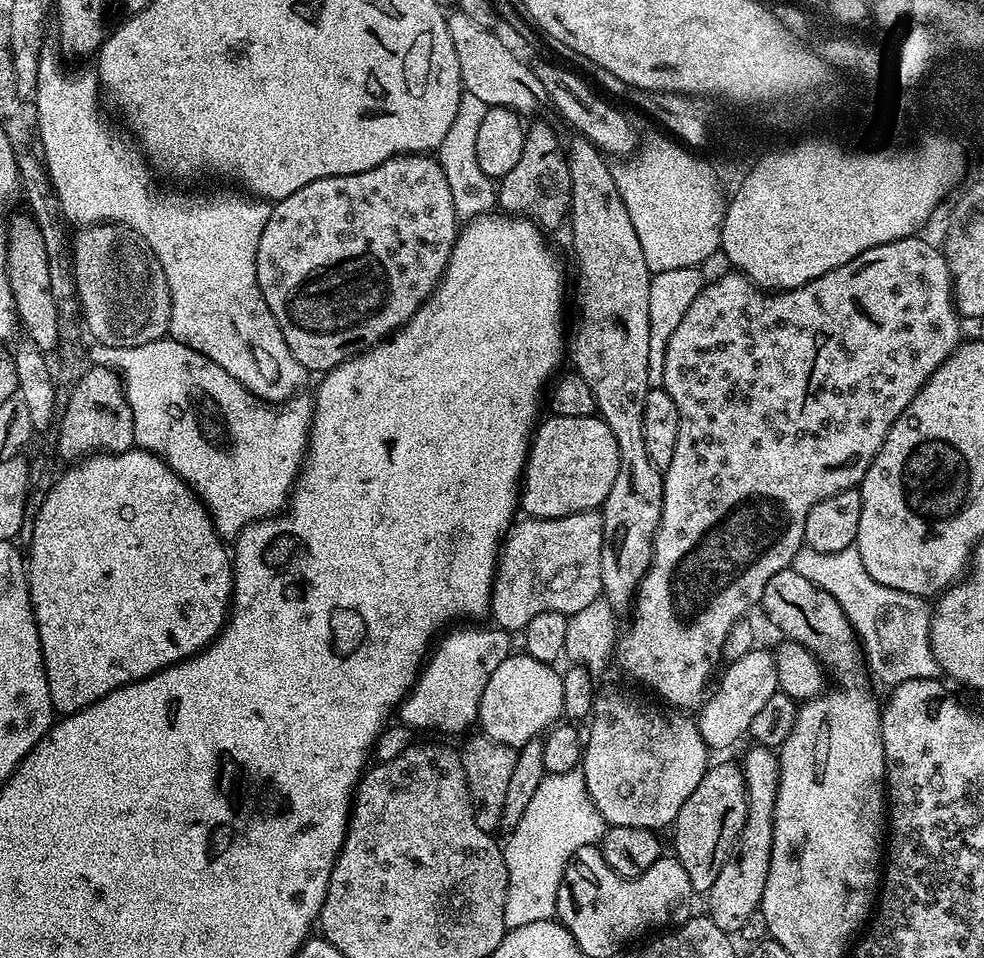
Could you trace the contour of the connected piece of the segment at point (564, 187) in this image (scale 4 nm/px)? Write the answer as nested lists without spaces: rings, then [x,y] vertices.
[[[548,124],[527,125],[522,142],[522,158],[514,170],[498,184],[498,204],[505,213],[523,216],[539,224],[541,229],[556,228],[565,223],[572,206],[572,187],[565,145]]]

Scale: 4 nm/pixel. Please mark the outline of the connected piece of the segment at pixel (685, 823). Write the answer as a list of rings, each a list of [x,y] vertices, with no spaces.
[[[728,760],[721,764],[713,763],[702,782],[698,782],[694,794],[682,802],[682,810],[678,810],[674,825],[674,856],[686,870],[693,893],[707,894],[712,889],[747,817],[748,791],[744,785],[743,767],[739,763],[731,764]]]

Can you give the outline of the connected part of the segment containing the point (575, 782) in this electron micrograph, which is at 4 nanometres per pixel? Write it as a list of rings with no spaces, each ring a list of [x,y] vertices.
[[[583,771],[548,774],[538,786],[530,806],[516,828],[511,829],[508,844],[503,845],[508,893],[504,911],[505,929],[542,922],[556,916],[556,899],[563,874],[580,847],[590,844],[584,828],[603,829],[605,822],[586,790]]]

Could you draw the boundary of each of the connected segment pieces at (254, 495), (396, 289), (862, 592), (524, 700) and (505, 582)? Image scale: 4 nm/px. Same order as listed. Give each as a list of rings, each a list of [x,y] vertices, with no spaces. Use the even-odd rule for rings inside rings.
[[[171,338],[146,342],[142,346],[130,346],[129,348],[101,347],[99,351],[99,363],[103,367],[119,372],[120,379],[124,382],[124,393],[130,402],[130,410],[134,414],[136,444],[143,448],[145,452],[152,452],[160,457],[186,483],[192,485],[192,489],[195,490],[197,496],[208,507],[208,512],[212,516],[212,521],[216,527],[216,533],[221,538],[235,538],[239,536],[240,531],[247,524],[253,524],[256,520],[266,520],[287,508],[292,489],[295,488],[296,480],[300,477],[300,469],[304,467],[304,457],[308,455],[308,435],[312,432],[312,409],[314,407],[314,400],[311,395],[297,394],[283,402],[260,400],[250,390],[246,390],[246,386],[242,386],[242,382],[238,382],[238,378],[230,378],[230,374],[226,374],[226,370],[222,370],[222,366],[218,366],[218,362],[210,362],[210,358],[198,354],[198,350],[190,350],[190,346]]]
[[[432,154],[391,156],[386,162],[365,172],[318,178],[302,186],[302,190],[294,190],[294,194],[275,201],[266,226],[259,229],[257,236],[260,237],[254,241],[256,273],[258,286],[262,290],[262,298],[266,298],[266,306],[270,306],[270,314],[274,314],[278,322],[286,338],[286,346],[290,346],[290,354],[294,354],[294,358],[298,358],[298,362],[309,373],[323,374],[332,368],[337,368],[351,356],[359,356],[361,352],[367,352],[381,340],[388,339],[427,302],[428,295],[440,283],[456,241],[457,231],[458,217],[454,210],[454,198],[450,198],[450,186],[446,183],[446,174],[442,174],[440,161]]]
[[[855,545],[834,554],[822,554],[805,546],[795,555],[791,567],[802,578],[830,593],[842,606],[861,643],[869,673],[873,673],[886,688],[906,681],[935,679],[939,675],[939,664],[932,650],[933,611],[929,601],[874,581],[867,573]],[[888,640],[904,640],[904,644],[900,644],[900,656],[892,656],[892,652],[888,652]]]
[[[510,654],[490,674],[490,682],[486,682],[486,690],[482,690],[482,698],[478,706],[478,728],[483,735],[489,736],[494,742],[505,744],[517,750],[524,747],[526,742],[537,739],[547,733],[564,716],[563,708],[563,678],[551,664],[538,662],[538,658],[527,654]]]
[[[599,511],[579,512],[578,514],[570,514],[562,518],[550,518],[549,520],[538,520],[535,518],[517,519],[513,523],[503,545],[502,555],[496,566],[496,578],[492,582],[492,606],[490,616],[499,627],[507,630],[509,633],[516,634],[527,628],[528,623],[534,618],[538,618],[538,614],[546,614],[547,612],[560,612],[566,617],[572,617],[576,612],[585,609],[590,602],[602,596],[602,542],[604,541],[604,517]]]

